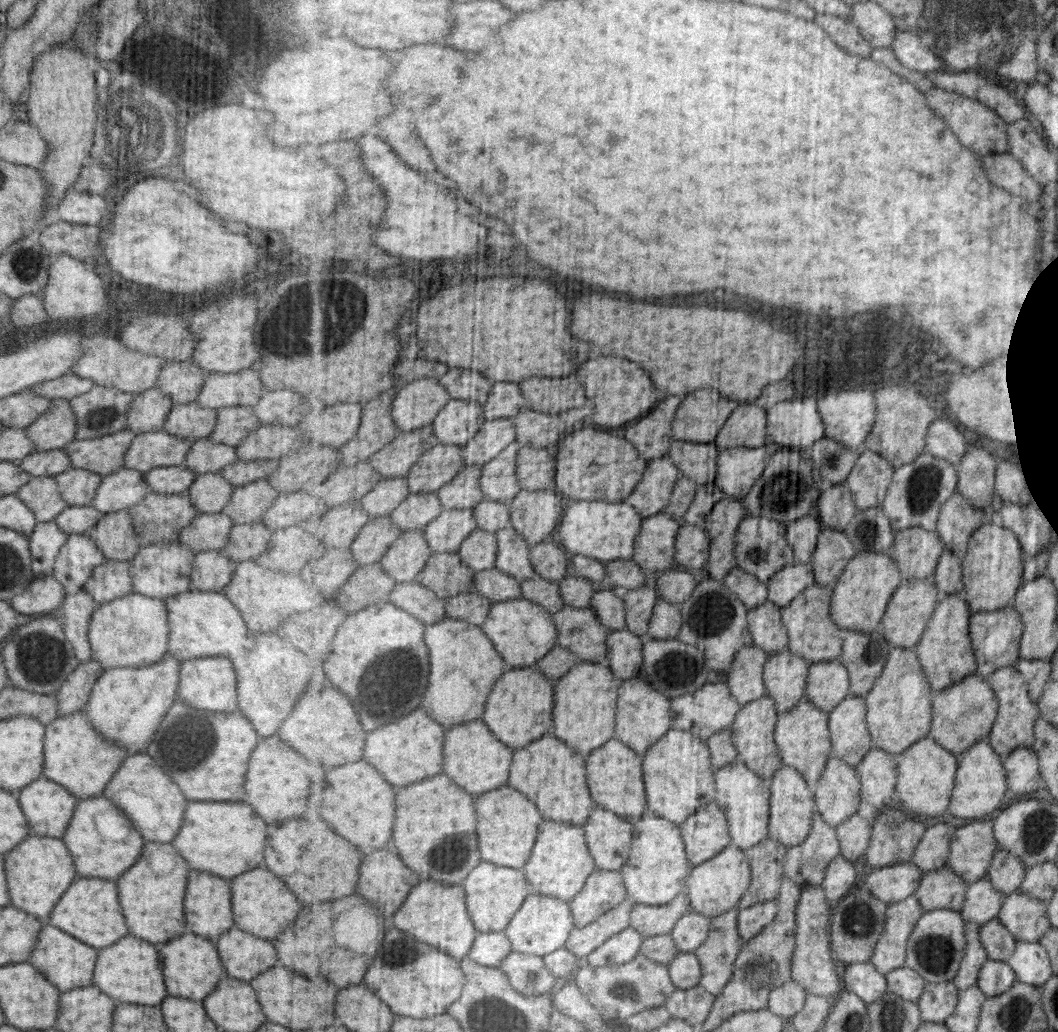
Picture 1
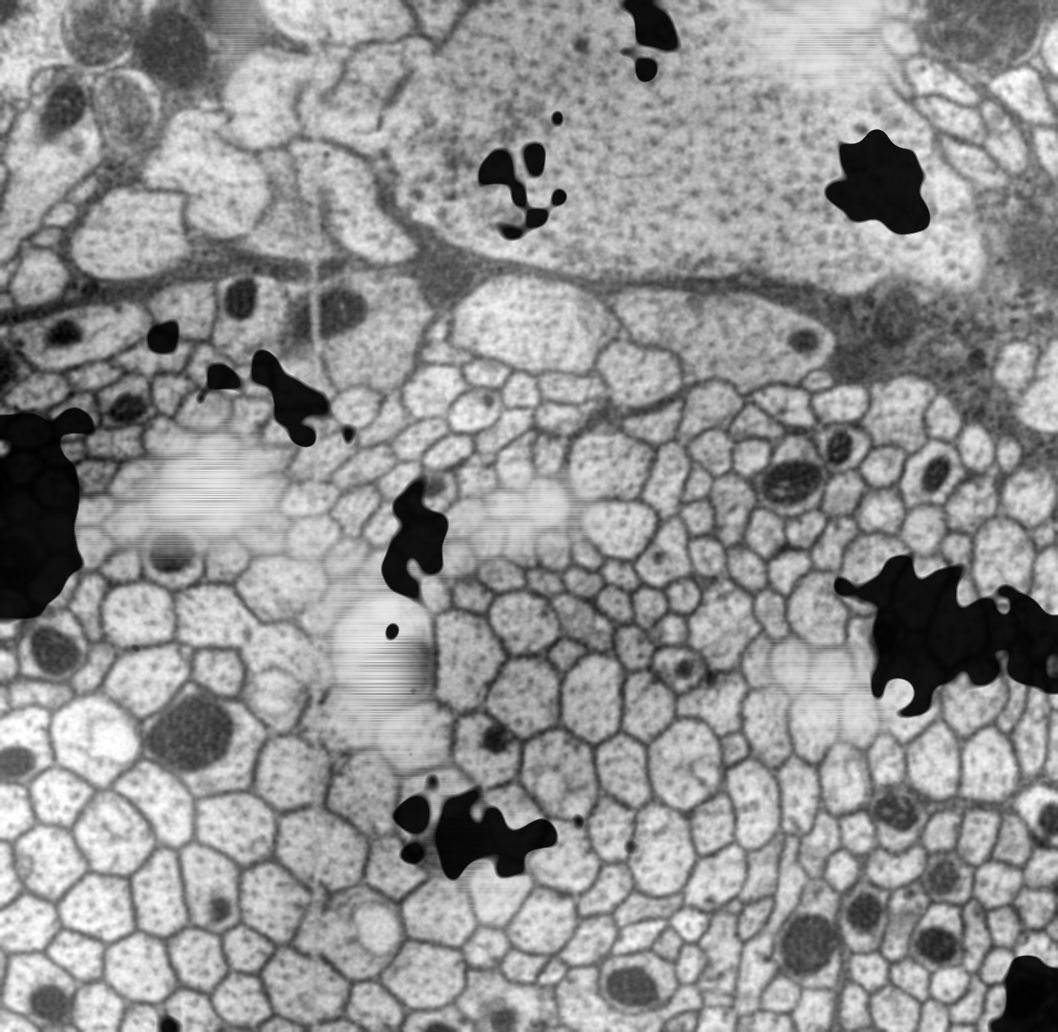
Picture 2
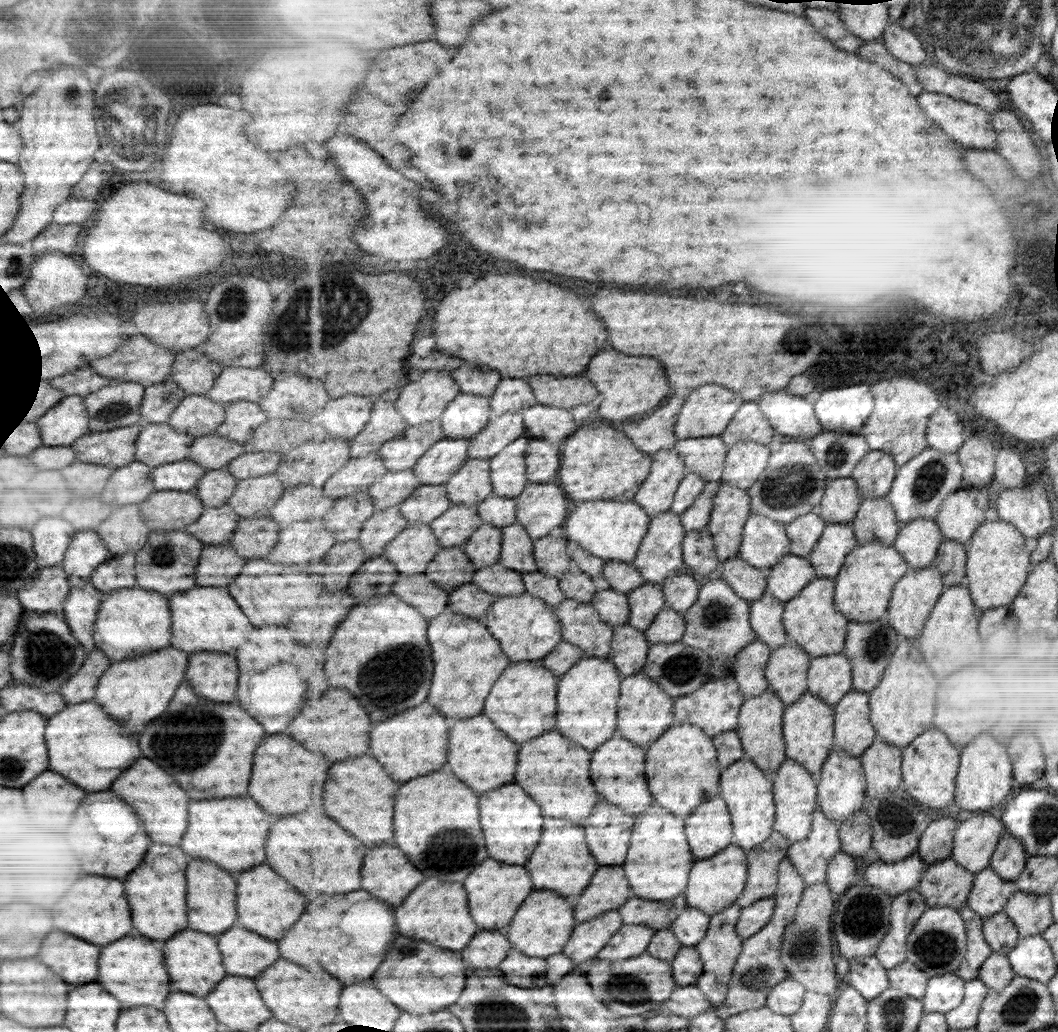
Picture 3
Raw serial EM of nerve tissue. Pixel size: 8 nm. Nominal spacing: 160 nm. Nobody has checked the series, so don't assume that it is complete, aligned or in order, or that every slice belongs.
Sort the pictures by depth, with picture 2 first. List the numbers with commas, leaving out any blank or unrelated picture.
2, 3, 1

